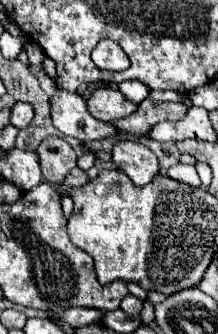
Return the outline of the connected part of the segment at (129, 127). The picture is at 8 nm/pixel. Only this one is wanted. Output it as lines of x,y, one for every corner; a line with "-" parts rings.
145,99
131,117
115,121
115,125
125,133
143,137
143,133
147,133
151,125
159,121
181,121
185,115
187,115
185,103
157,103
153,99

